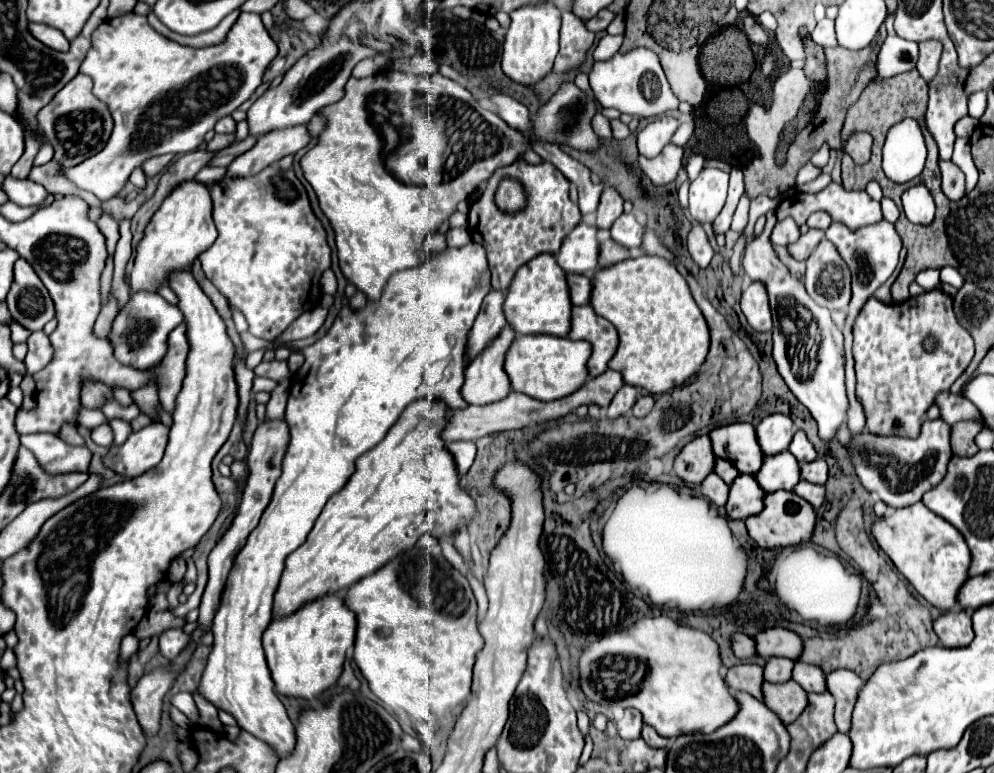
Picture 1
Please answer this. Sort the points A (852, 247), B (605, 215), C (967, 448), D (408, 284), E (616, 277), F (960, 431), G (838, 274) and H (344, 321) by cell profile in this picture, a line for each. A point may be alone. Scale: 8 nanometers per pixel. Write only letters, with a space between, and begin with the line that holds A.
A
B
C F
D H
E
G

